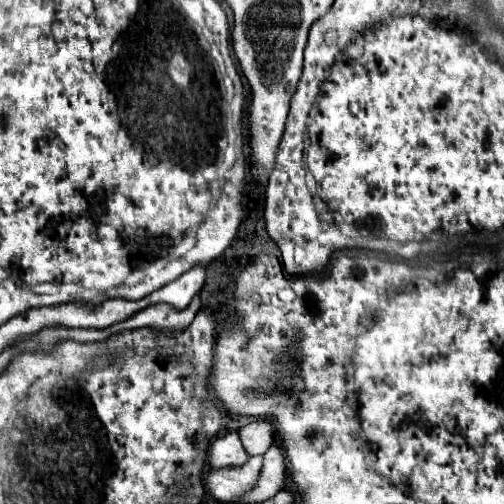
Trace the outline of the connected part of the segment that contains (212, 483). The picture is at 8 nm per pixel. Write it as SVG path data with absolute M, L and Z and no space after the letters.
M254 456L244 466L210 468L210 472L206 474L206 490L218 502L232 502L256 484L260 468L262 456Z

